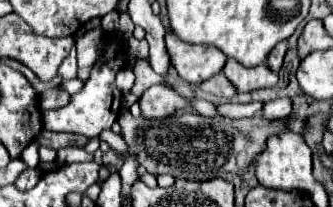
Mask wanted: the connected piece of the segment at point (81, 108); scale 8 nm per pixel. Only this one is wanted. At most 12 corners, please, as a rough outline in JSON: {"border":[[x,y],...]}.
{"border":[[123,54],[97,64],[67,106],[43,110],[55,132],[99,136],[119,116]]}

